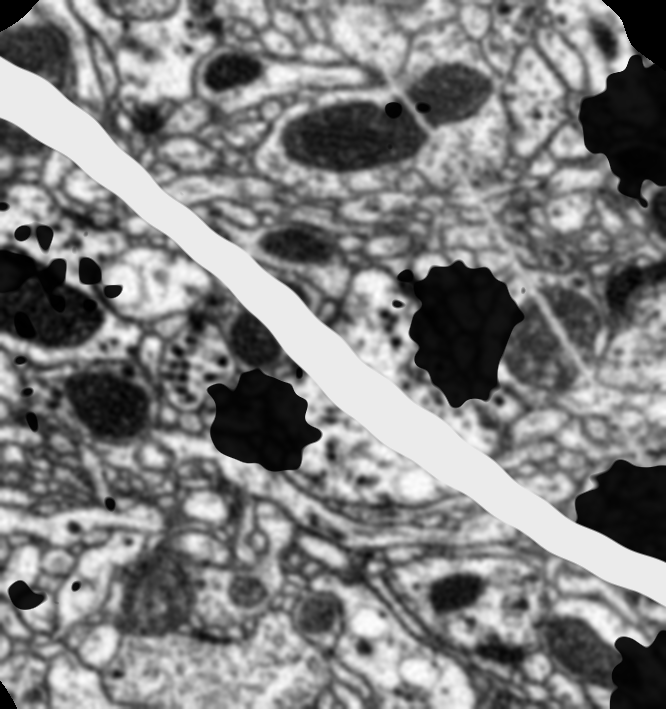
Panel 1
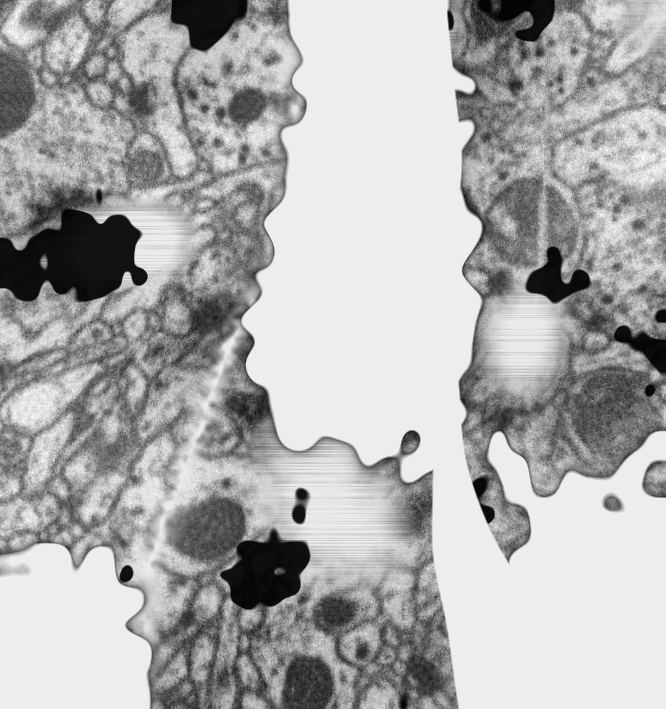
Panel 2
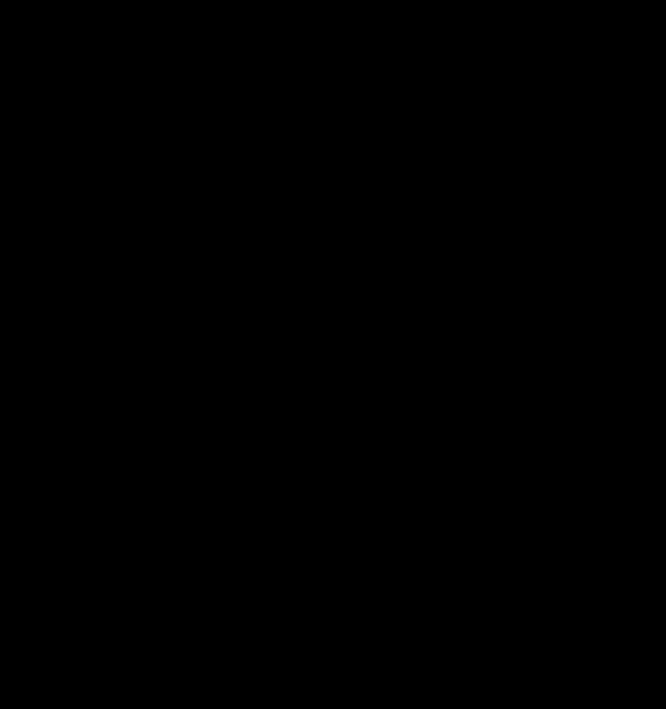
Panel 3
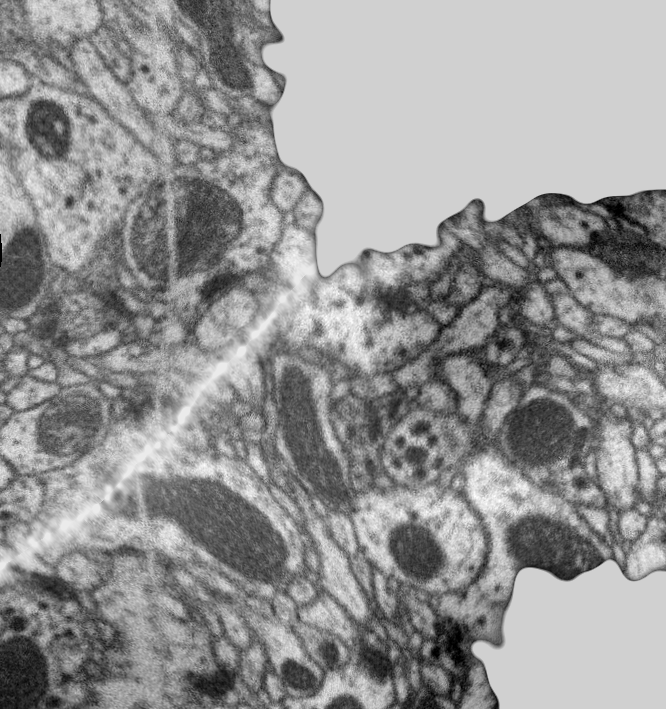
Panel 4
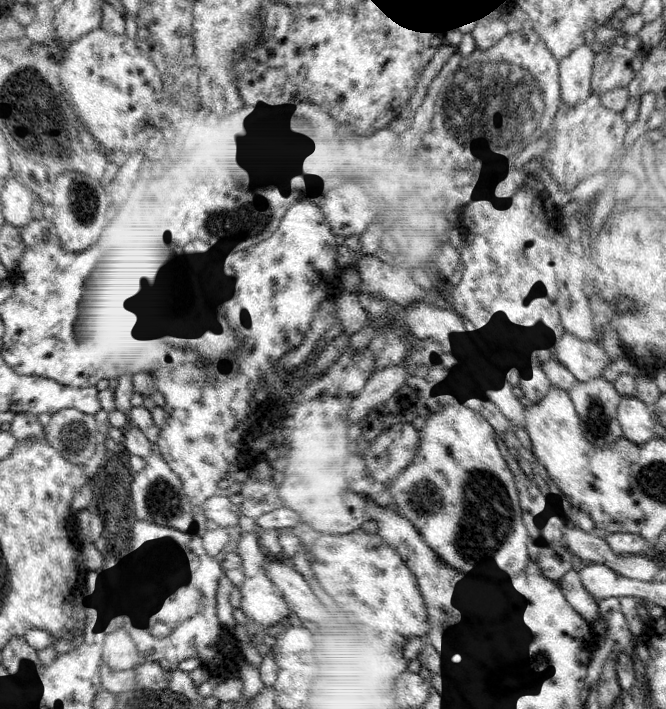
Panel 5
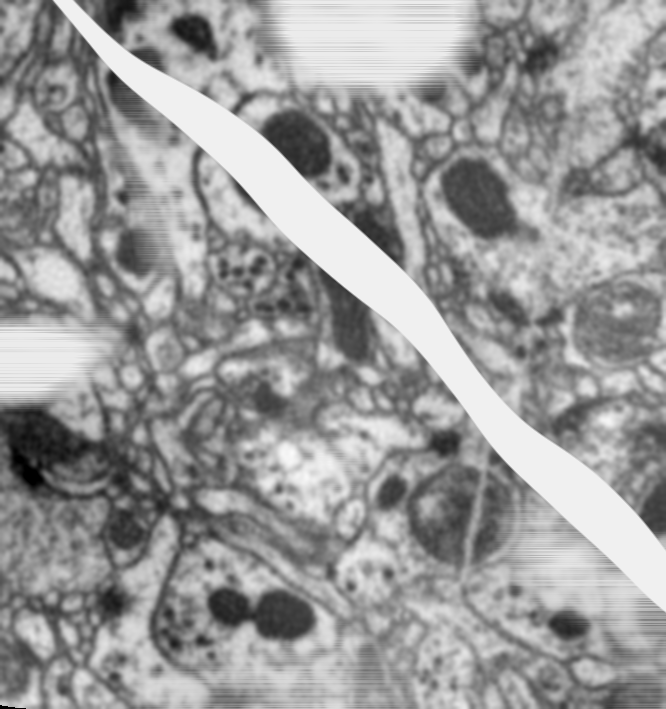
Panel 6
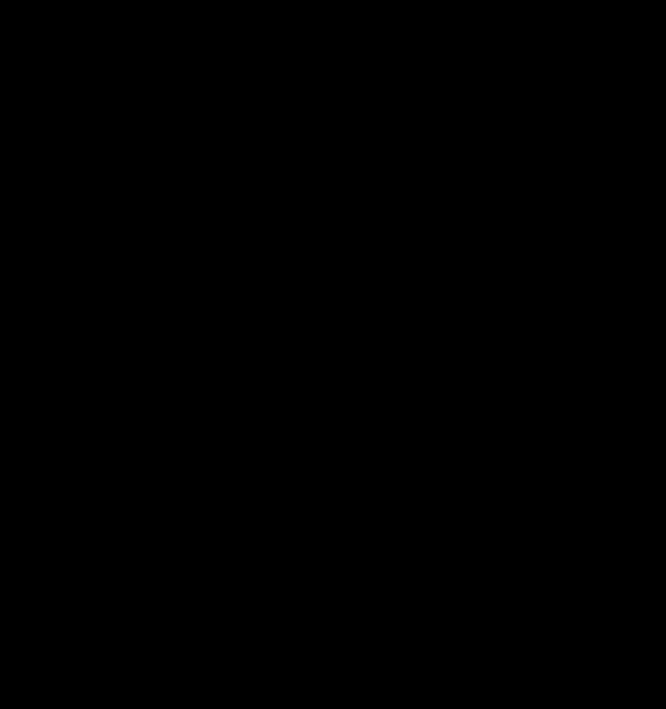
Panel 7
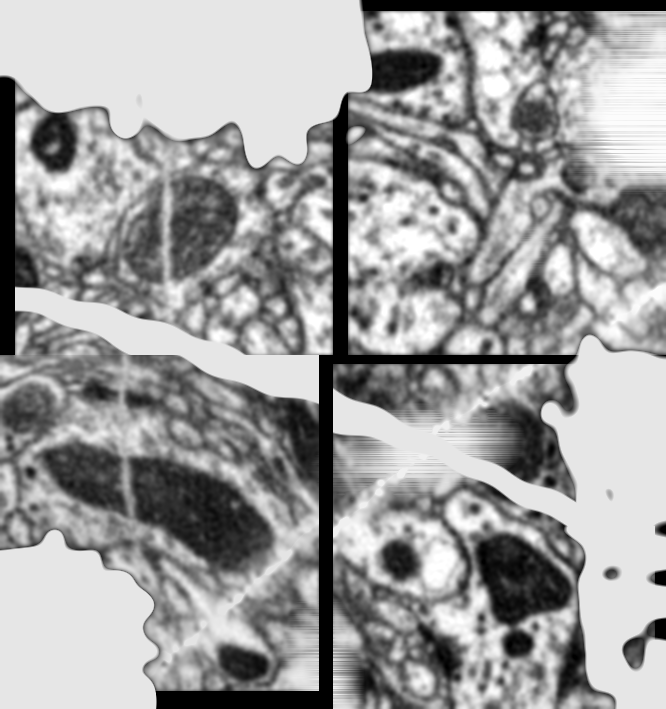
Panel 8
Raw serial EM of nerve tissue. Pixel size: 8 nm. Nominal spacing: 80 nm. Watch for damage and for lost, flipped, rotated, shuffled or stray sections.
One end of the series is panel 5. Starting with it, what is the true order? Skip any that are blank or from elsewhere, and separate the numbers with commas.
5, 2, 6, 4, 8, 1

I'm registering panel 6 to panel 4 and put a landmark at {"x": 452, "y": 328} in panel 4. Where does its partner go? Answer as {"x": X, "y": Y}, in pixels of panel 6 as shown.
{"x": 209, "y": 367}

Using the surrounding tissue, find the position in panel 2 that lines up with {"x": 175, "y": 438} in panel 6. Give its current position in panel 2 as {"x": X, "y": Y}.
{"x": 186, "y": 269}

